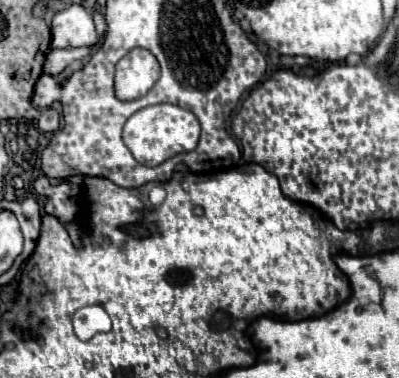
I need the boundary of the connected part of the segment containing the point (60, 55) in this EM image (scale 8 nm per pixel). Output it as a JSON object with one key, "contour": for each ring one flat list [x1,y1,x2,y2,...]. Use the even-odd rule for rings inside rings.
{"contour":[[73,48,73,50,53,50,49,52,47,56,47,62,45,62,45,72,47,74,59,74,65,70,67,64,71,64,73,60,83,60,87,56,91,56,93,48]]}

